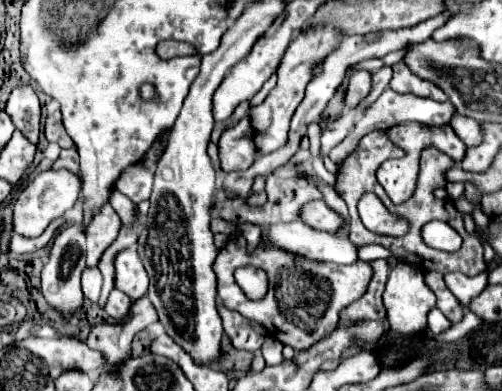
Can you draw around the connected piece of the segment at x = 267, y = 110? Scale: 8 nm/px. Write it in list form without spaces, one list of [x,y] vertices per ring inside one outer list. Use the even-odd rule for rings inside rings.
[[[317,28],[317,30],[311,30],[311,32],[301,32],[287,48],[285,56],[281,58],[281,66],[277,68],[277,76],[279,76],[279,82],[277,86],[269,92],[269,96],[265,98],[263,104],[251,108],[251,114],[253,114],[253,122],[257,122],[257,126],[261,126],[261,142],[257,142],[259,146],[259,152],[261,154],[269,154],[277,148],[281,148],[285,142],[287,142],[287,132],[289,132],[289,120],[297,108],[297,104],[301,102],[301,96],[305,94],[305,86],[307,82],[313,78],[311,74],[311,68],[315,62],[323,62],[333,46],[337,46],[337,40],[339,34],[329,30],[329,28]]]

